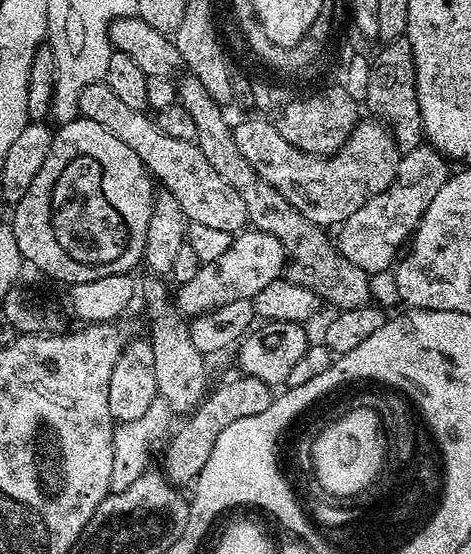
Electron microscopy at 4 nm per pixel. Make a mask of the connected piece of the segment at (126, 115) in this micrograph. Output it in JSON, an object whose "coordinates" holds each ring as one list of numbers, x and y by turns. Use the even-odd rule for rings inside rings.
{"coordinates":[[106,83,91,84,82,90,79,99,80,116,90,122,98,122,105,130,110,130,114,138,126,142,134,154,148,168,149,173,158,181,163,191,174,194,178,198,178,206,182,206,182,214,198,226,214,226,217,230,226,230,236,234,248,224,246,202,242,202,242,194,210,166,206,154,194,142,182,142,182,138,170,138,170,134,162,134,155,119,148,112,130,110]]}

